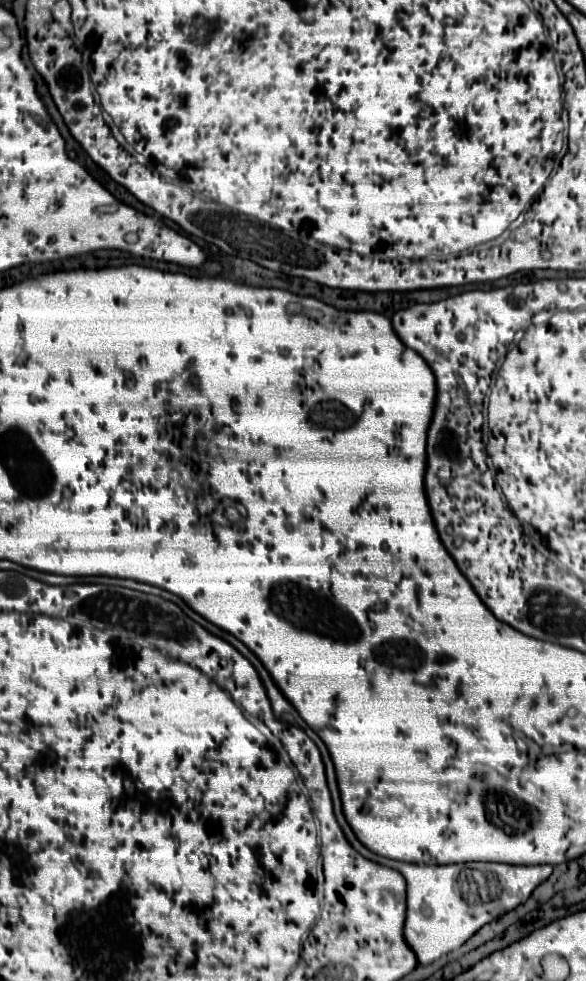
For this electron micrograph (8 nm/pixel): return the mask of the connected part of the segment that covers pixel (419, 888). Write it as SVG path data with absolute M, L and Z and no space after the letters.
M344 833L344 835L360 855L364 855L366 859L376 861L380 865L392 867L392 869L396 869L396 871L400 871L404 875L404 879L408 883L408 911L406 911L404 935L406 935L406 941L410 943L410 947L414 949L420 965L430 965L430 963L438 961L442 955L448 955L450 951L462 947L478 929L482 929L484 925L488 925L494 919L502 917L504 913L516 909L518 905L522 905L532 895L532 891L552 875L550 865L524 867L524 865L506 865L506 863L460 863L460 865L414 865L414 863L402 863L402 861L386 859L386 857L380 857L380 855L368 851L356 839L354 833Z

